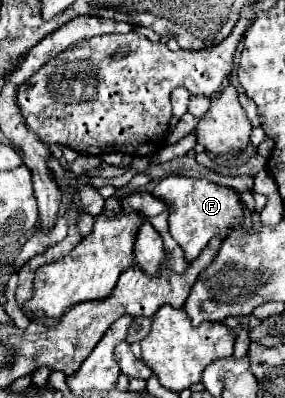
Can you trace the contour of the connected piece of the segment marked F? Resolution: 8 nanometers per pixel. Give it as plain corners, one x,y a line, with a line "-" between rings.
170,175
154,185
152,195
168,203
170,235
184,249
184,257
188,261
194,261
214,235
226,237
230,227
242,223
242,203
236,191
230,187
216,185
208,179

